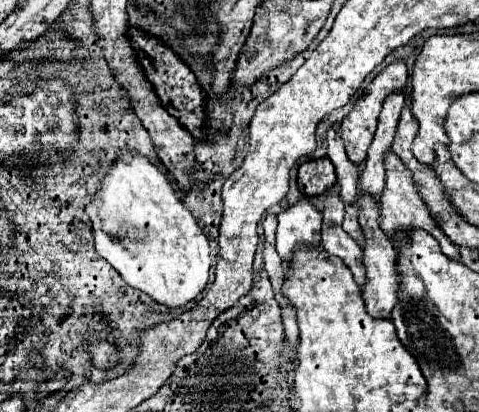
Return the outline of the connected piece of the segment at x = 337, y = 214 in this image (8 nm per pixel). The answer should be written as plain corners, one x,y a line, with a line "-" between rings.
330,191
326,197
326,207
322,211
322,247
330,253
340,257
346,267
352,271
354,281
364,287
366,271
362,261
362,247
342,229
344,221
344,203
336,191

